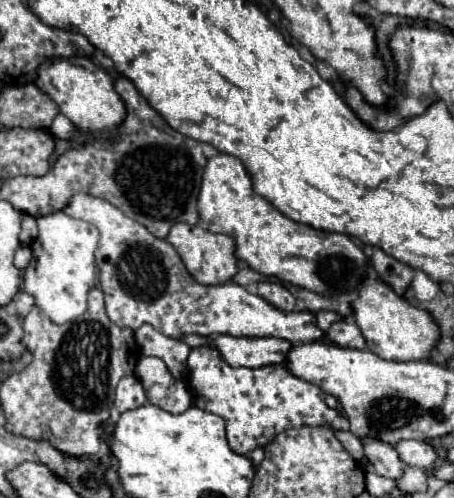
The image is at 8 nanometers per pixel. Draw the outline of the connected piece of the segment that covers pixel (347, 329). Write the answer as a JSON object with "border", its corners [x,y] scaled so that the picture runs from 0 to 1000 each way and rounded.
{"border":[[[767,645],[731,649],[718,677],[749,697],[775,697],[775,701],[802,701],[806,697],[806,685],[802,685],[793,661],[780,649],[767,649]]]}

